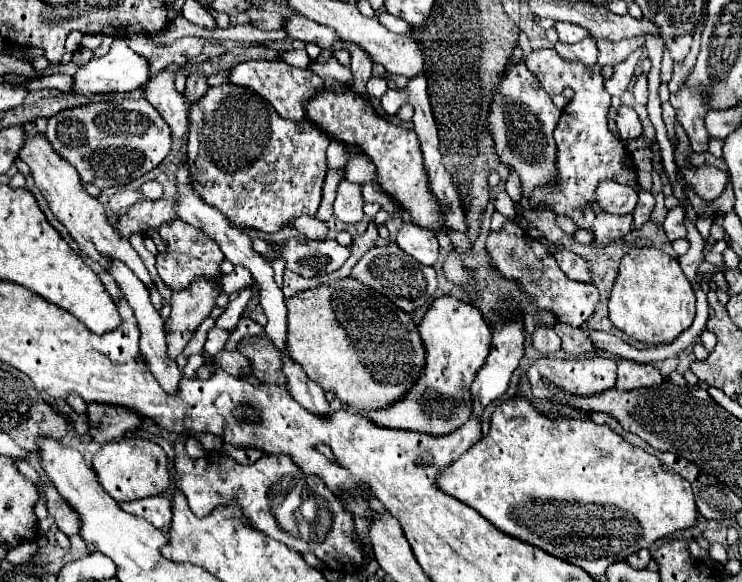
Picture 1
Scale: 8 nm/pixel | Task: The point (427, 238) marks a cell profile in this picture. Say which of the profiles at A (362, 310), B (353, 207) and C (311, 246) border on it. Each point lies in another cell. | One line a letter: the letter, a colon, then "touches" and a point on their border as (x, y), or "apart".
A: apart
B: apart
C: apart

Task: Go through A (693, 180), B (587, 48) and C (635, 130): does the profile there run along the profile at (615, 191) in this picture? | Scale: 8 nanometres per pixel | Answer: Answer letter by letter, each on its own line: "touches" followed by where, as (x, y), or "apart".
A: apart
B: apart
C: apart

